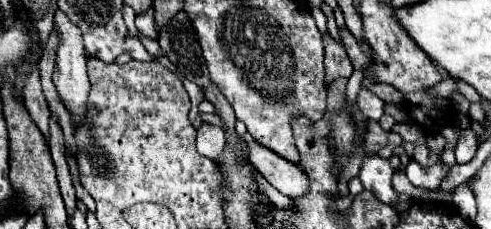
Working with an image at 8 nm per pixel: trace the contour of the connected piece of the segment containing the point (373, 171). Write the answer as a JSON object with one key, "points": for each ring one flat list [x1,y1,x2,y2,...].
{"points":[[379,156,365,158,359,168,359,180,363,188,371,190,385,204,393,204,397,200,397,194,391,188,393,174,395,170,389,166,389,160,383,160]]}

